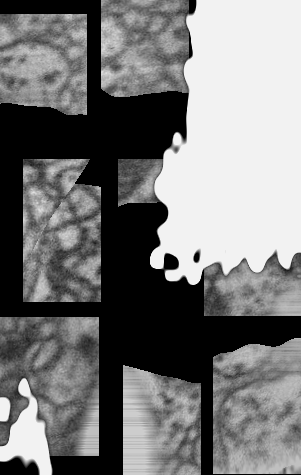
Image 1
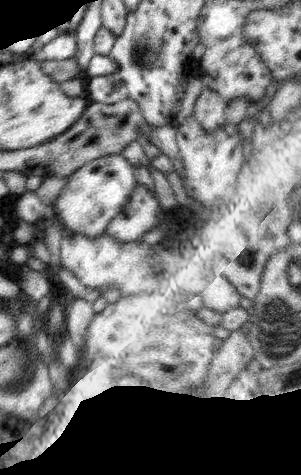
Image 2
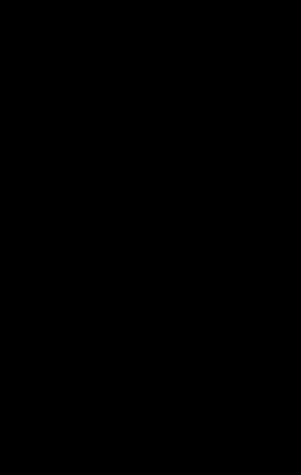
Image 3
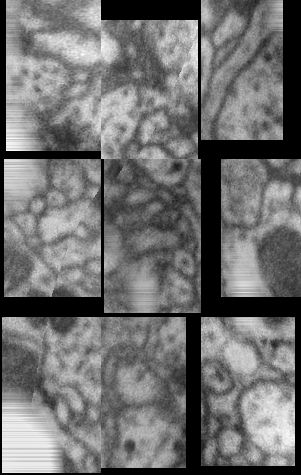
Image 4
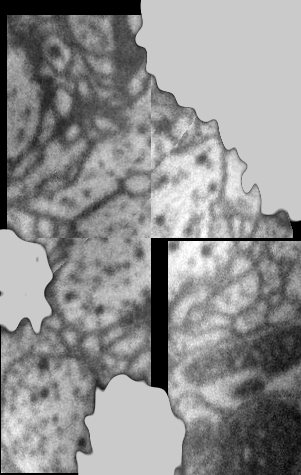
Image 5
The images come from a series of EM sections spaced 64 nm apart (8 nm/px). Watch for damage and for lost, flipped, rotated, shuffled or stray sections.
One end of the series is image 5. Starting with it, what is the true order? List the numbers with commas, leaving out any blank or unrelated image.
5, 1, 2, 4

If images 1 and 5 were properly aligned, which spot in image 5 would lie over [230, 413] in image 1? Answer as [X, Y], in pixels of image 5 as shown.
[26, 368]

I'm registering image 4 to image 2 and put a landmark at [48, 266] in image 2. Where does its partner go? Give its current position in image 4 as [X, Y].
[147, 67]

